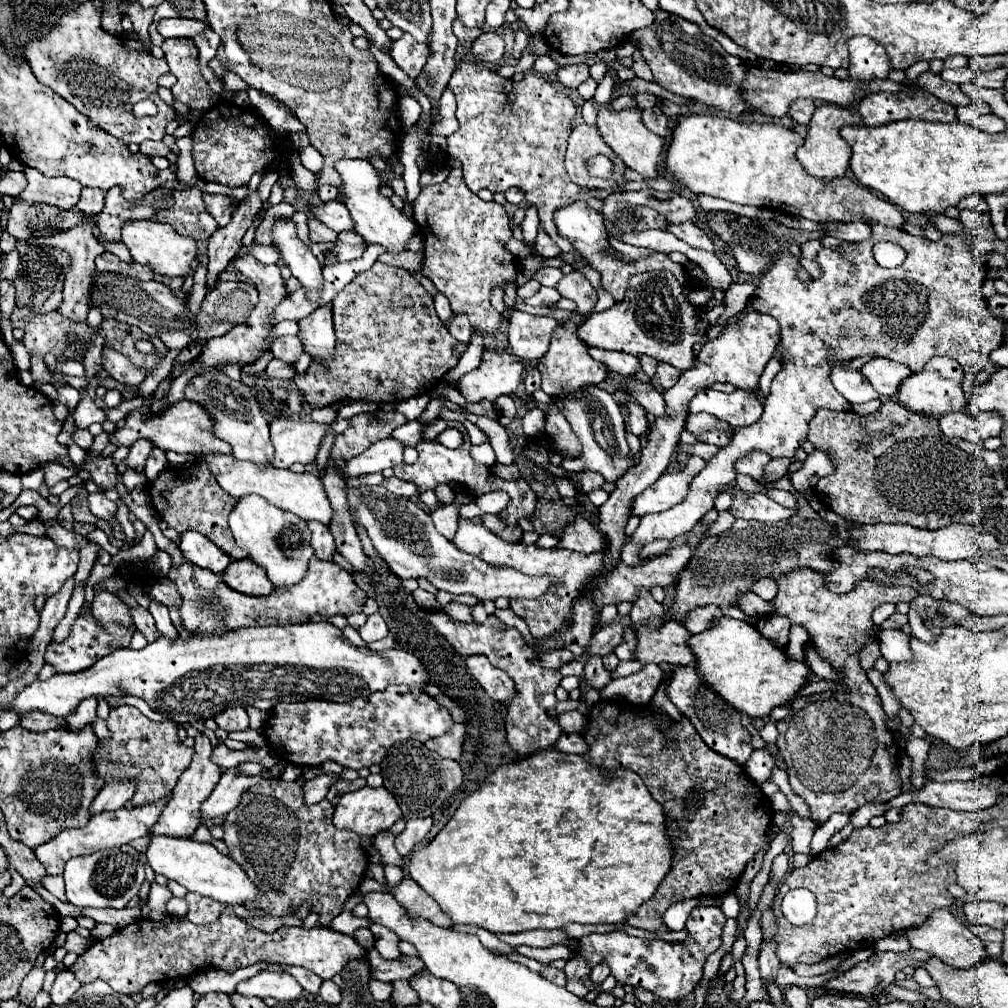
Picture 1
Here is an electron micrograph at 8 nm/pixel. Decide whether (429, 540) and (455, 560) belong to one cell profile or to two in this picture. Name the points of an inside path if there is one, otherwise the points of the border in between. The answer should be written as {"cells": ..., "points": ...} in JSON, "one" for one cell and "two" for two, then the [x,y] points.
{"cells":"one","points":[[442,554]]}

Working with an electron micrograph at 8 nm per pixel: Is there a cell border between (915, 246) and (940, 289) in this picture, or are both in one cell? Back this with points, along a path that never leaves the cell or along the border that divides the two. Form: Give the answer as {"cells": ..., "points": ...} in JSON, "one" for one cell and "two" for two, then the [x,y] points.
{"cells":"one","points":[[942,277]]}

